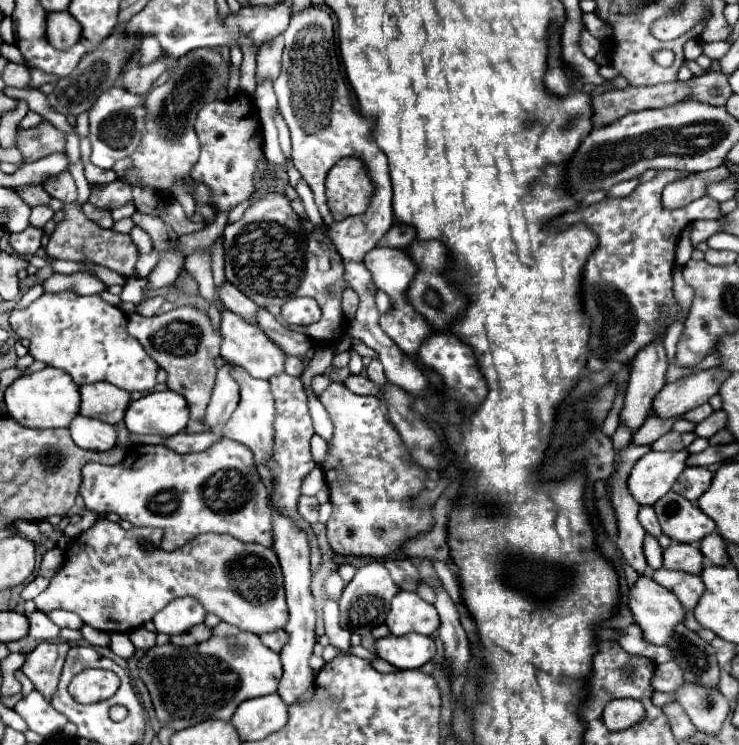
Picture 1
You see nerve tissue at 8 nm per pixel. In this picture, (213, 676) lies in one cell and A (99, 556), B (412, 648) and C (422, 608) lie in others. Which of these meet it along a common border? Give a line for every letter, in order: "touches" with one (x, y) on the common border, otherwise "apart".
A: touches (240, 628)
B: apart
C: apart

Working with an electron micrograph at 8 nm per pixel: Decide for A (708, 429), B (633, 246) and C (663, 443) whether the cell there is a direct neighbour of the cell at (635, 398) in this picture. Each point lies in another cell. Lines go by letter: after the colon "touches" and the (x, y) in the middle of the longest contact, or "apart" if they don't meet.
A: apart
B: touches (643, 346)
C: apart

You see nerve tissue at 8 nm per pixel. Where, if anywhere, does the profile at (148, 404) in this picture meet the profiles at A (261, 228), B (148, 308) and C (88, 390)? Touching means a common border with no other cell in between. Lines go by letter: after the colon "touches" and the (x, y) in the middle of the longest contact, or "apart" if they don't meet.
A: apart
B: apart
C: touches (124, 411)

